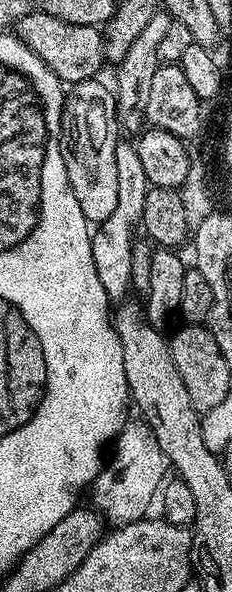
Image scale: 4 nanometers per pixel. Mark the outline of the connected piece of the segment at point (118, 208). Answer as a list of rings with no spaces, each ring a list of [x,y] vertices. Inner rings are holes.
[[[128,140],[117,141],[114,161],[118,167],[118,204],[114,204],[114,212],[106,216],[91,231],[92,255],[94,256],[94,272],[98,272],[98,280],[110,300],[124,300],[129,297],[131,284],[131,250],[134,236],[132,233],[141,225],[142,208],[146,204],[146,196],[150,189],[146,180],[146,172],[142,169],[135,145]]]

